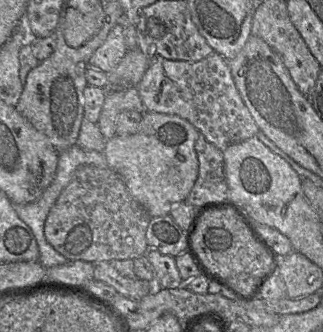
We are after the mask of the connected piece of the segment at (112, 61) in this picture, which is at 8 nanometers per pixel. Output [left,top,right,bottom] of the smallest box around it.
[89,24,127,73]

